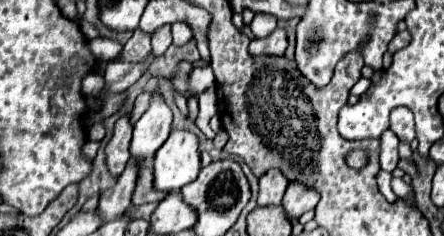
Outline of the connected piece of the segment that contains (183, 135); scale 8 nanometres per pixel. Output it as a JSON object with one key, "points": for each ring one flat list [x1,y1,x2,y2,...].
{"points":[[172,129,166,143,154,157,154,187,160,191,180,191,200,173,198,137,190,131]]}

